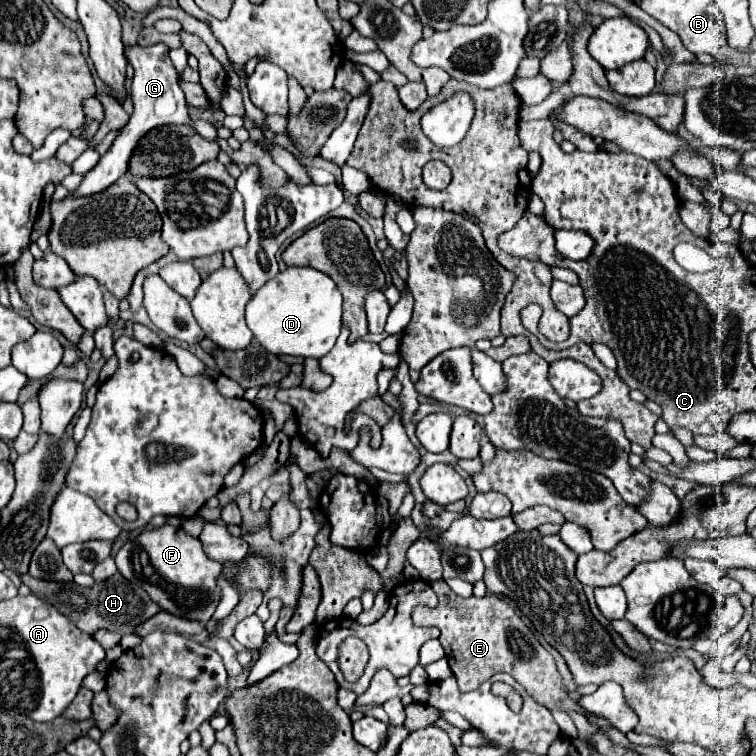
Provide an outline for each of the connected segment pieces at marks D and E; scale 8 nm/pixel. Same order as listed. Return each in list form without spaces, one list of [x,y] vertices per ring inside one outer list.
[[[288,267],[268,280],[248,302],[246,322],[270,354],[322,358],[340,336],[342,294],[332,278],[310,267]]]
[[[444,580],[432,582],[430,586],[438,596],[438,606],[416,606],[412,612],[412,622],[416,626],[436,626],[442,632],[440,642],[444,646],[452,672],[460,676],[460,690],[476,690],[494,674],[508,672],[516,678],[518,684],[526,688],[526,692],[538,704],[546,706],[548,710],[574,710],[588,716],[588,712],[580,710],[578,702],[568,696],[554,656],[536,640],[536,636],[530,632],[530,628],[524,624],[512,604],[508,604],[502,596],[496,594],[486,594],[482,598],[460,598],[450,590]]]

